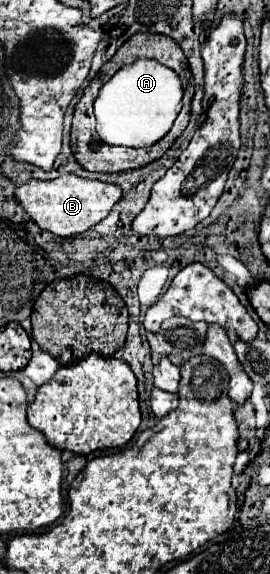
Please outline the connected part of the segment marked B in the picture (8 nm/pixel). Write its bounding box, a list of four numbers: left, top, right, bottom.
[16,173,122,237]

